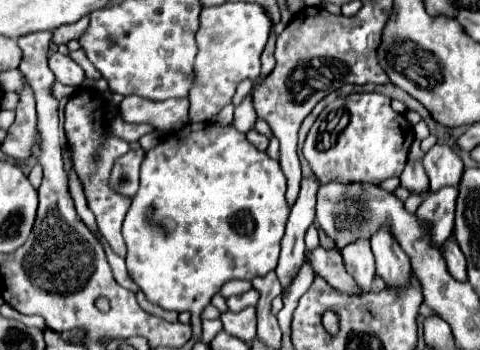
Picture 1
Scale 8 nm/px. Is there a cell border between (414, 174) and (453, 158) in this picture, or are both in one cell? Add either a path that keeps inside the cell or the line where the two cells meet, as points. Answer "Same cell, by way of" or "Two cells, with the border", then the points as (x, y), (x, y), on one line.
Two cells, with the border (422, 161), (423, 168), (425, 169), (426, 175), (429, 177), (430, 180), (430, 192)

